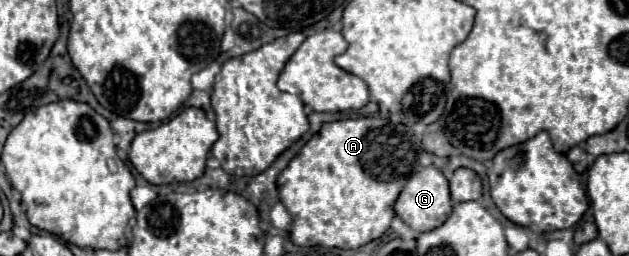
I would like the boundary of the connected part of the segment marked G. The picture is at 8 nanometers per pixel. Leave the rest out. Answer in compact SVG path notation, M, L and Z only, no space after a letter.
M434 166L422 168L420 172L410 176L408 186L404 186L404 190L400 192L400 196L394 204L394 210L416 232L428 232L428 230L438 228L440 224L446 222L448 214L452 212L452 200L448 194L448 180Z

